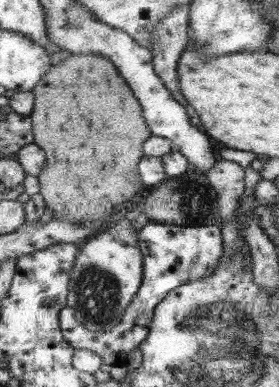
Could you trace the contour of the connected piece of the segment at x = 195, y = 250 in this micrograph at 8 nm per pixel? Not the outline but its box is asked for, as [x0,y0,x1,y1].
[59,221,224,365]

